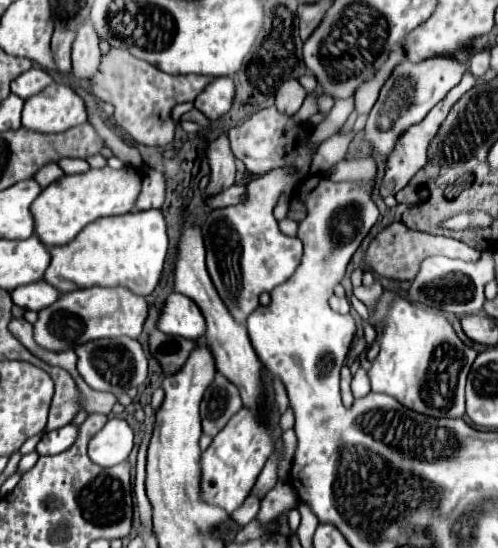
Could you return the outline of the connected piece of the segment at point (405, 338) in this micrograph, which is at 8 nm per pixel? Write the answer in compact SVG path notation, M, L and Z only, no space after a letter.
M382 292L382 296L378 298L378 302L374 304L370 312L370 324L382 330L380 332L380 352L368 370L372 392L390 394L398 402L408 406L410 410L434 416L434 418L464 416L464 384L466 384L466 376L478 352L476 348L466 346L456 336L450 320L440 310L426 310L418 306L418 302L400 298L396 292Z

